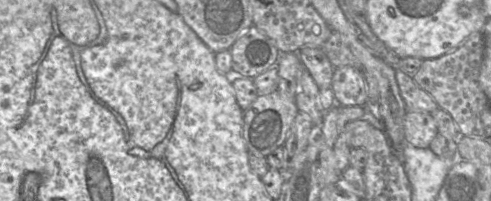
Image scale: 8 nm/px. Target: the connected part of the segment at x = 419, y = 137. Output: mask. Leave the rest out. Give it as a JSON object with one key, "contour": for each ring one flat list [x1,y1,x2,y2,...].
{"contour":[[407,111,403,120,403,133,406,144,416,148,428,148,438,131,430,113]]}

